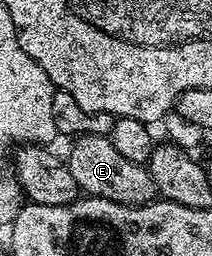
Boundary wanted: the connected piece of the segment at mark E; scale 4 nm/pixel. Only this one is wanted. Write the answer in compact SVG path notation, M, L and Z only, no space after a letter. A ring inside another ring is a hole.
M88 135L73 142L68 156L72 179L76 179L79 190L87 197L108 199L121 205L146 205L155 200L156 190L152 175L145 164L125 157L122 149L112 147L109 137Z

